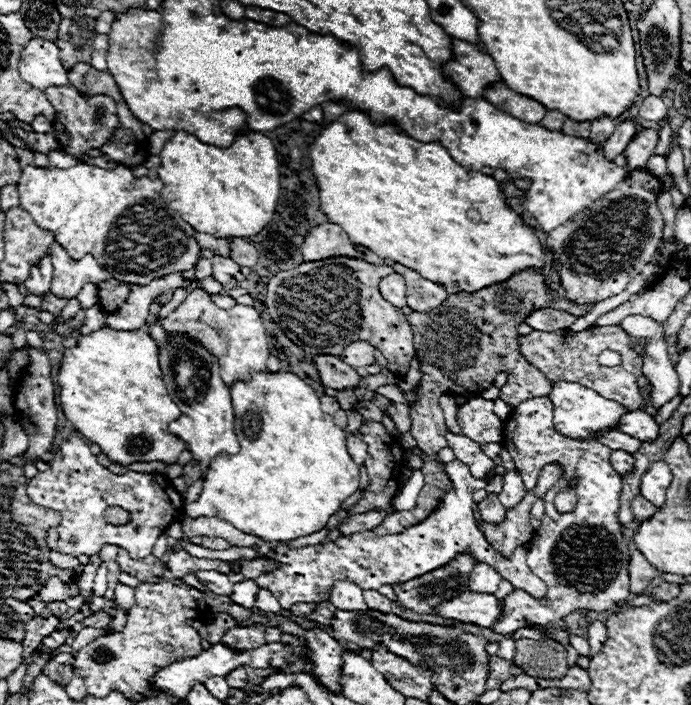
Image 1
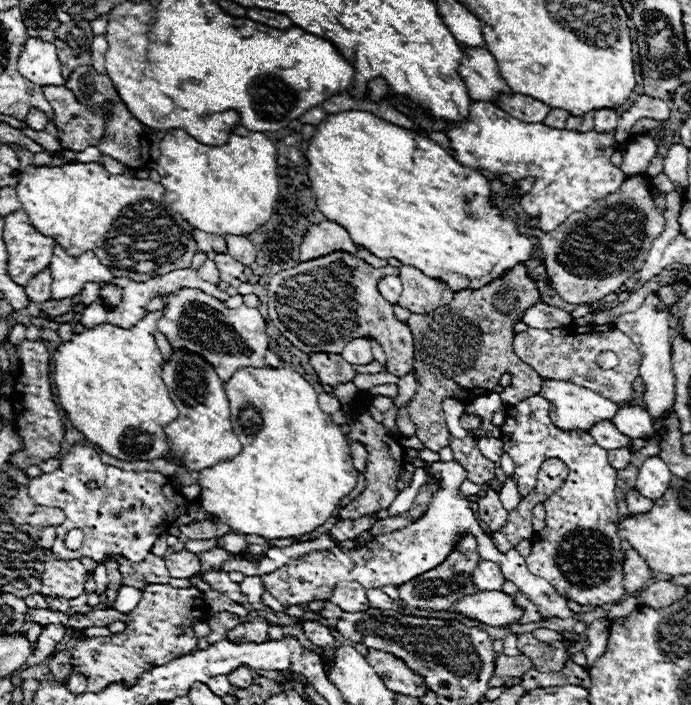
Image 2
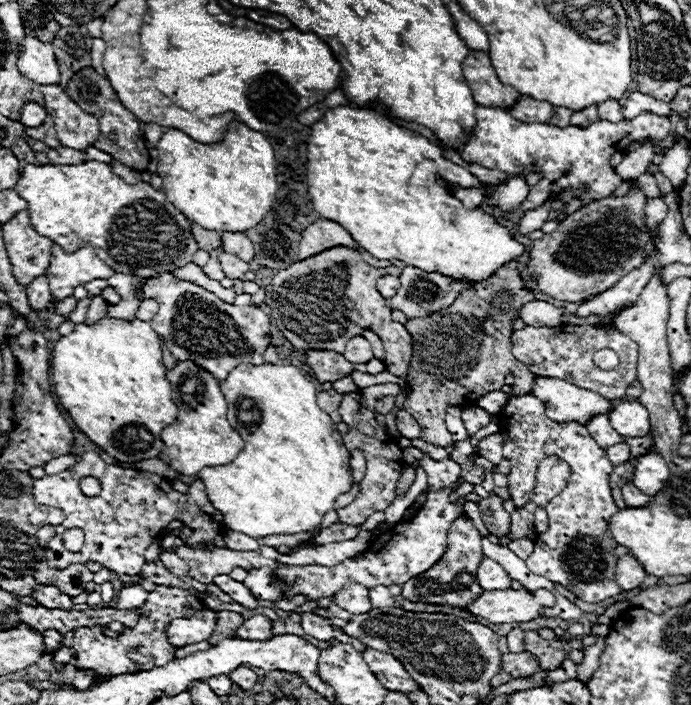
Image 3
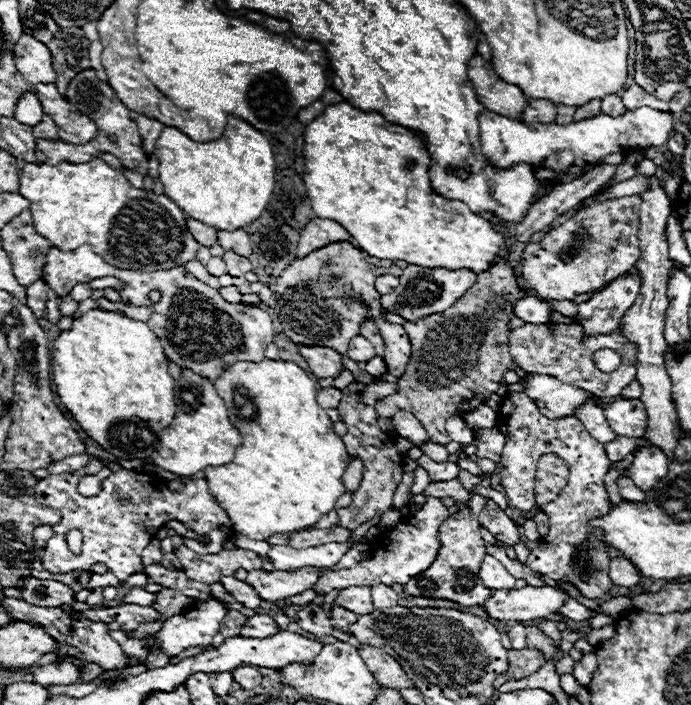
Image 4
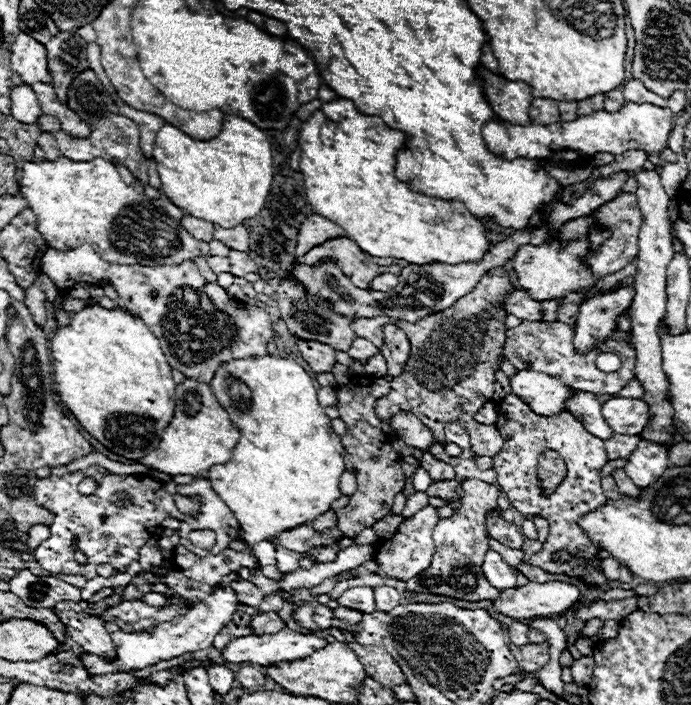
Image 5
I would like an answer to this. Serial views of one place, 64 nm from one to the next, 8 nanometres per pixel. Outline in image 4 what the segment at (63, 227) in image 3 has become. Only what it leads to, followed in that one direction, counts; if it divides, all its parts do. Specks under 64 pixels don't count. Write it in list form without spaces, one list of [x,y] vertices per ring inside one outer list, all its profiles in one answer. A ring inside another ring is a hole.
[[[94,158],[90,162],[84,162],[84,164],[72,164],[72,162],[60,162],[56,166],[52,164],[40,164],[40,162],[34,162],[34,164],[26,164],[20,172],[20,190],[18,190],[20,196],[24,196],[28,202],[30,202],[30,212],[32,212],[32,218],[34,218],[34,226],[36,226],[36,232],[40,232],[40,236],[44,236],[52,246],[56,248],[78,248],[80,244],[90,244],[94,248],[94,252],[98,256],[102,256],[106,262],[114,264],[114,266],[120,266],[120,268],[140,268],[140,270],[148,270],[148,272],[154,272],[154,270],[160,270],[160,268],[172,268],[172,266],[182,266],[190,260],[196,258],[198,254],[198,248],[200,244],[192,238],[192,234],[188,232],[184,220],[186,220],[186,214],[172,202],[168,200],[168,196],[164,194],[154,194],[154,192],[146,192],[146,190],[136,190],[128,184],[128,180],[116,172],[112,166],[108,166],[102,158]]]

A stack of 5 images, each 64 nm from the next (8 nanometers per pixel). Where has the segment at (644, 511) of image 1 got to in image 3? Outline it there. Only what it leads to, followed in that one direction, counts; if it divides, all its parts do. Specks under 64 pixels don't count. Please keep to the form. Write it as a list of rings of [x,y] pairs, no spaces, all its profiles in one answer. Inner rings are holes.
[[[626,482],[622,486],[622,498],[624,498],[626,506],[630,506],[630,508],[638,508],[638,506],[644,506],[650,502],[650,496],[642,494],[632,482]]]

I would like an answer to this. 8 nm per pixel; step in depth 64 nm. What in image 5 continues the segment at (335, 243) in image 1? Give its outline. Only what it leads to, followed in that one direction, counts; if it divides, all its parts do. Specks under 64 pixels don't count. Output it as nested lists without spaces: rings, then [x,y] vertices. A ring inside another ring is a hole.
[[[312,214],[308,216],[302,226],[298,228],[298,246],[296,246],[296,256],[304,256],[310,248],[336,238],[336,236],[344,236],[344,230],[340,230],[340,226],[336,226],[332,220]]]

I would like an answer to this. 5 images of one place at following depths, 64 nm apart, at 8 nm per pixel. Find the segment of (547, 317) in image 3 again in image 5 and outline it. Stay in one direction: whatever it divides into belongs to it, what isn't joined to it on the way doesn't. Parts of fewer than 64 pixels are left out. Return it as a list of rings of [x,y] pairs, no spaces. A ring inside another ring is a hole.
[[[514,290],[504,298],[504,310],[520,320],[542,320],[542,310],[536,300],[528,298],[524,290]]]

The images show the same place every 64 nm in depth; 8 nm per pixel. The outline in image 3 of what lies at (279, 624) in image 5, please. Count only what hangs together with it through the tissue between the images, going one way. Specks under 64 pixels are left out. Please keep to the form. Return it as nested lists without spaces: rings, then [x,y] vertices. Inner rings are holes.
[[[256,614],[252,618],[248,618],[238,630],[236,630],[238,638],[246,638],[246,640],[268,640],[272,638],[272,620]]]

